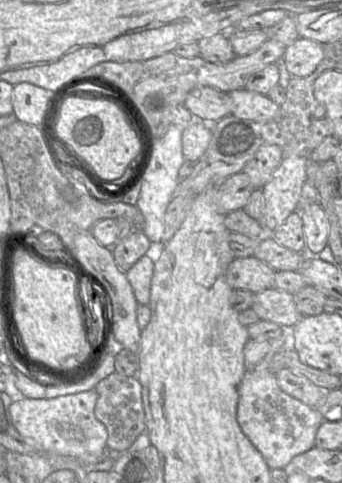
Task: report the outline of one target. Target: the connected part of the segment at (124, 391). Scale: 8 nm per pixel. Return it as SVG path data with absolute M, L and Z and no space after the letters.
M115 371L101 380L95 390L98 394L95 416L108 431L107 446L119 452L125 452L146 430L142 385L137 376L125 376Z

